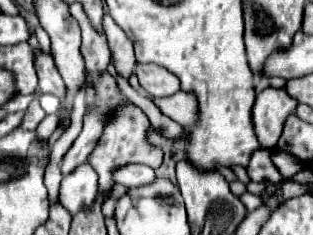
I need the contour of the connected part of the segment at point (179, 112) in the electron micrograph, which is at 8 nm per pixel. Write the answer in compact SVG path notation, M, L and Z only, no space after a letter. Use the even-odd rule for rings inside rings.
M180 90L176 96L170 98L154 98L154 104L162 110L162 114L186 128L192 128L198 122L198 100L190 92L186 94Z

